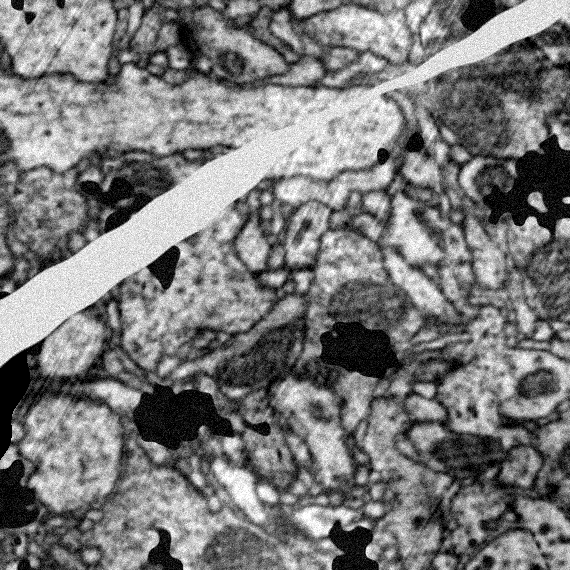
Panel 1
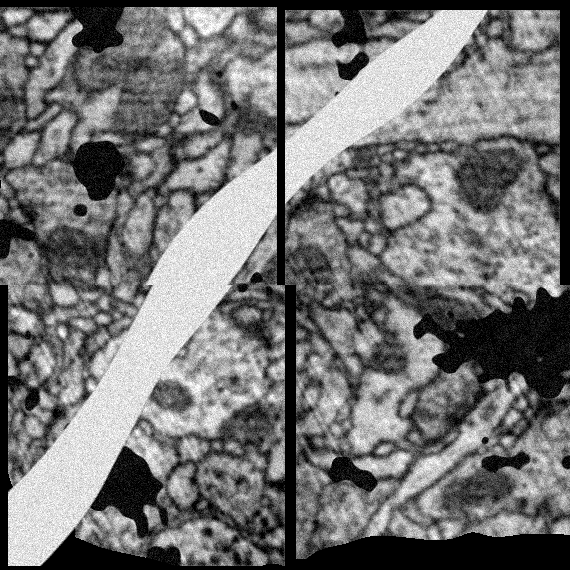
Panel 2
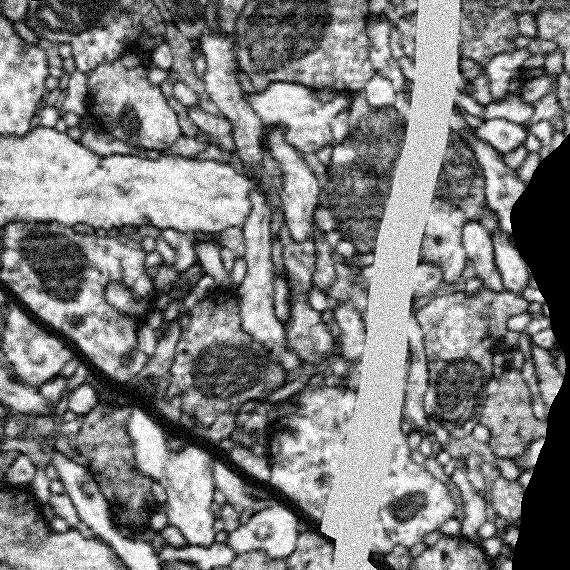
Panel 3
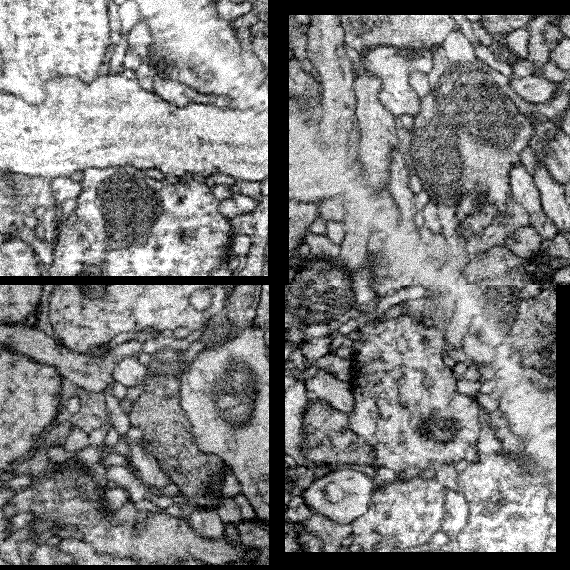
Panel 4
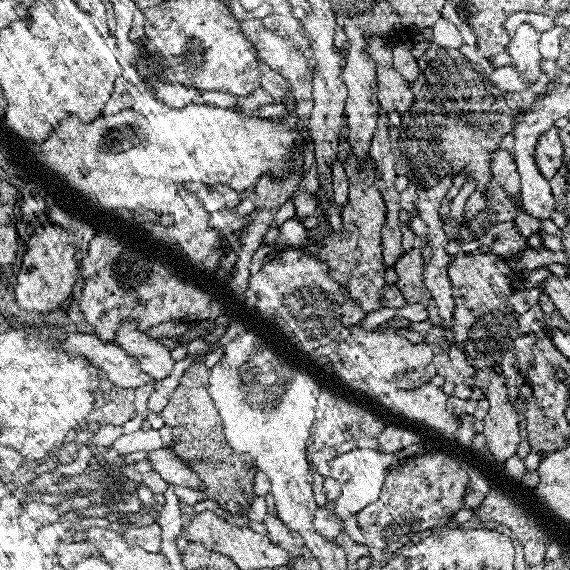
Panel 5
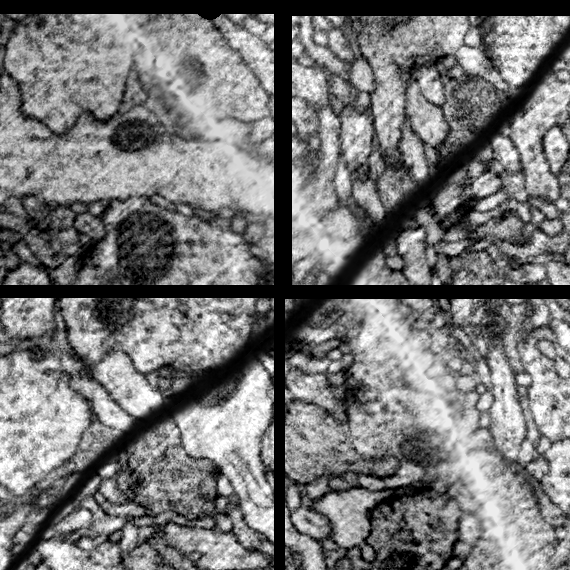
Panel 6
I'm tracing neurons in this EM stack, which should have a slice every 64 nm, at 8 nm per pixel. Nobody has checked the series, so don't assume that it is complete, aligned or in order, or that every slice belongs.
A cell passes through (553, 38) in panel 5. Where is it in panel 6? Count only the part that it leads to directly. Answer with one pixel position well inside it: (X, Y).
(546, 100)

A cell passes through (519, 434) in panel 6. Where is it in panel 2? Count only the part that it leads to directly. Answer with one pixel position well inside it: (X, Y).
(69, 379)

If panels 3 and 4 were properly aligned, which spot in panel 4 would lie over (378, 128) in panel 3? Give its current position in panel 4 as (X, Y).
(458, 85)

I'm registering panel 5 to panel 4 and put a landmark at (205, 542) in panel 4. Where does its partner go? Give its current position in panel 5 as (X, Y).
(233, 541)

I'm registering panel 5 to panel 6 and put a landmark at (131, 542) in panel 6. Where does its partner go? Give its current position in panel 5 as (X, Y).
(171, 531)

